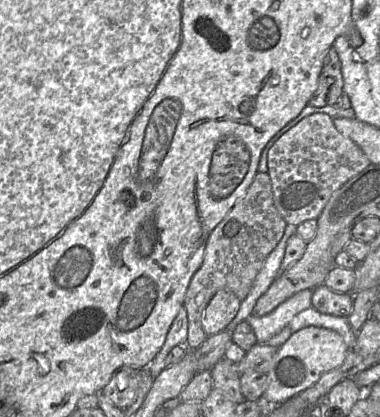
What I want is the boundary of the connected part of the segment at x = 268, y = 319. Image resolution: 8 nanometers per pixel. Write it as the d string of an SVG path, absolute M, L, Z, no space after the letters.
M305 289L296 293L265 316L259 317L251 313L247 322L254 330L257 343L266 344L286 326L289 326L297 314L311 307L313 291Z

